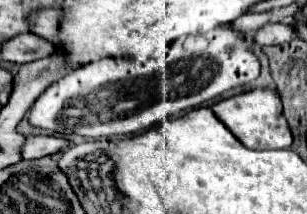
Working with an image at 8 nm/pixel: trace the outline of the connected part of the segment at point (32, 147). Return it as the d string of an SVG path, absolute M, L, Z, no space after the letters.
M33 136L27 138L23 148L21 148L21 158L23 160L37 160L49 154L59 152L61 148L67 146L65 138L57 138L57 136Z

